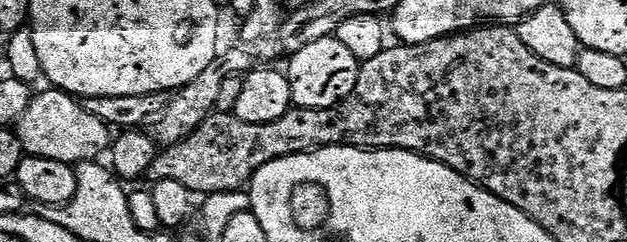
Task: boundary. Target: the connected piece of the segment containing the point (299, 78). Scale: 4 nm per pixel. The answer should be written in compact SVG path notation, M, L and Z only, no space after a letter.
M337 35L325 36L316 42L308 42L308 46L304 46L304 50L289 57L288 64L290 64L290 68L288 67L290 99L300 108L331 108L340 101L346 100L348 94L352 94L352 90L356 86L360 67L356 54L352 54L352 50L348 50L348 46L344 46L344 42L340 42Z

